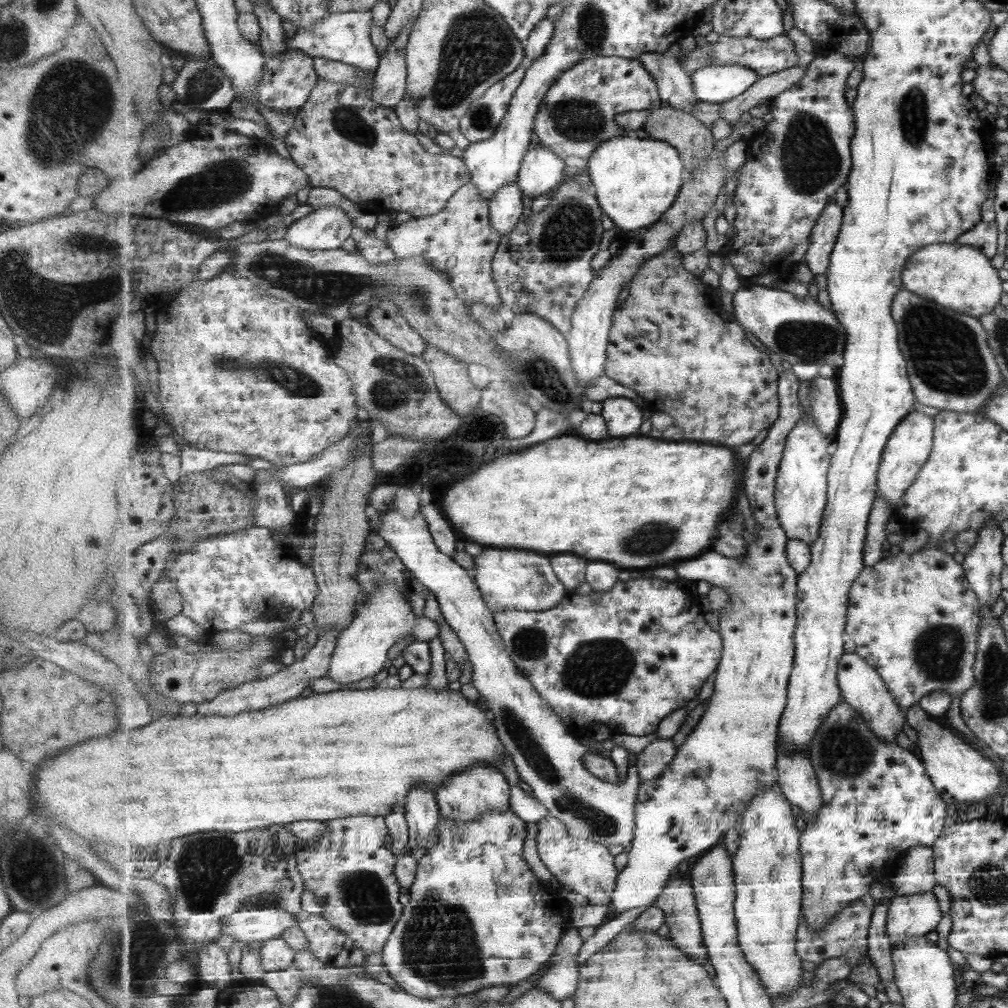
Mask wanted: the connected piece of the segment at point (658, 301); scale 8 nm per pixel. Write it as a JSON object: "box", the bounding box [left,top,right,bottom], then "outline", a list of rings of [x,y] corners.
{"box":[603,248,780,449],"outline":[[[677,248],[667,249],[660,254],[661,256],[654,257],[649,260],[641,270],[638,270],[636,277],[629,284],[629,295],[622,304],[621,308],[617,309],[614,314],[614,325],[611,331],[610,343],[608,346],[608,359],[605,363],[603,374],[613,377],[613,380],[620,382],[627,388],[632,388],[636,393],[639,393],[651,406],[657,408],[657,412],[666,412],[669,414],[678,427],[685,432],[687,440],[695,440],[695,442],[703,442],[714,445],[721,445],[736,449],[743,444],[751,443],[755,440],[761,430],[771,428],[771,424],[775,424],[780,415],[780,396],[778,386],[780,374],[777,373],[777,368],[771,364],[769,355],[761,352],[745,333],[745,329],[736,321],[731,321],[727,317],[727,312],[723,310],[723,304],[715,288],[709,285],[698,282],[695,274],[685,270],[685,266],[680,264],[683,260],[683,254]]]}

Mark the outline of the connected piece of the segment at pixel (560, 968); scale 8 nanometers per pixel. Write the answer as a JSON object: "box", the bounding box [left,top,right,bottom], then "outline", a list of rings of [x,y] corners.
{"box":[537,956,581,1000],"outline":[[[577,956],[567,957],[553,964],[552,968],[539,980],[537,988],[545,990],[545,992],[552,994],[555,1000],[565,1000],[568,996],[573,999],[576,990],[579,988],[581,978],[581,965],[577,964]]]}

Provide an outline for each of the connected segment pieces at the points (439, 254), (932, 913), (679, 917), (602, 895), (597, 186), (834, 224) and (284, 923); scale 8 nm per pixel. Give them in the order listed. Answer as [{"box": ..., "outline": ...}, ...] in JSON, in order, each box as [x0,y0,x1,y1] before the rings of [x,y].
[{"box":[385,181,503,309],"outline":[[[473,181],[460,188],[439,214],[411,216],[408,221],[389,227],[385,238],[399,258],[421,255],[456,288],[465,302],[483,303],[494,309],[503,307],[493,272],[494,258],[503,236],[492,227],[490,201],[480,194],[480,188]]]},{"box":[887,892,942,945],"outline":[[[931,892],[911,896],[895,896],[890,902],[887,930],[891,945],[925,937],[934,930],[942,914]]]},{"box":[655,871,710,965],"outline":[[[677,871],[670,877],[669,884],[664,888],[663,894],[656,900],[655,905],[664,910],[666,914],[666,924],[670,930],[671,941],[673,945],[689,954],[692,960],[703,965],[710,960],[703,936],[702,922],[700,919],[700,910],[696,903],[696,896],[690,877],[685,878],[683,875],[678,875]]]},{"box":[537,814,620,905],"outline":[[[549,814],[537,824],[537,850],[546,868],[553,874],[561,889],[578,892],[589,900],[591,905],[609,905],[620,875],[615,866],[615,856],[600,842],[569,834],[567,825]]]},{"box":[587,134,686,231],"outline":[[[627,134],[612,138],[609,142],[602,144],[589,158],[587,170],[595,195],[602,208],[605,208],[605,214],[613,218],[615,226],[622,230],[640,231],[662,222],[664,214],[680,195],[686,168],[680,152],[668,141],[655,140],[649,136],[639,138]]]},{"box":[805,203,845,276],"outline":[[[829,203],[812,230],[812,243],[805,258],[805,265],[816,274],[827,276],[831,265],[831,255],[836,247],[838,236],[844,221],[845,209],[837,204]]]},{"box":[222,906,298,945],"outline":[[[256,906],[253,909],[240,909],[224,920],[222,933],[235,938],[244,945],[251,942],[271,941],[282,938],[284,932],[298,926],[298,918],[277,907]]]}]

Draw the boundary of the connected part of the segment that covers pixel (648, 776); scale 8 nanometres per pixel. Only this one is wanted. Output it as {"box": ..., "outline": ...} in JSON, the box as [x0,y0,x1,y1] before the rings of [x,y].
{"box":[637,738,678,786],"outline":[[[656,738],[647,745],[637,758],[641,786],[667,770],[677,754],[678,746],[675,746],[675,740],[659,740]]]}

